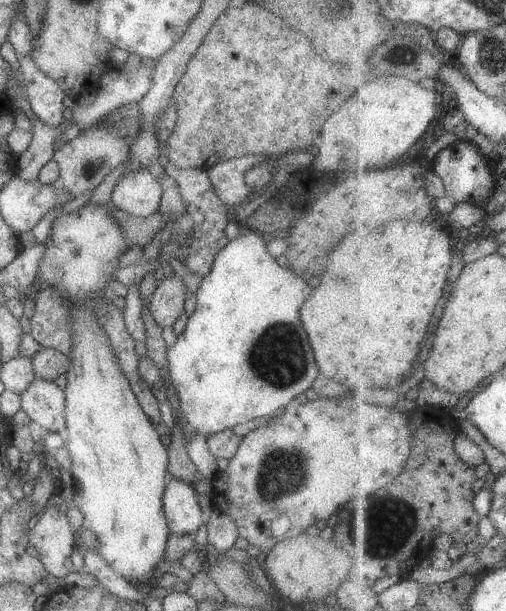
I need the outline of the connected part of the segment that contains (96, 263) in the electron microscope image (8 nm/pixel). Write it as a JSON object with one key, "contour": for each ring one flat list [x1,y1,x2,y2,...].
{"contour":[[109,203,80,206,76,210,65,213,59,210,51,224,45,249,39,259,37,284,41,291,59,293,61,301,67,307,67,327,71,329,71,353,69,365,65,373,64,387,65,427,67,427,67,449,71,455,69,469,73,491,73,503,83,513,85,525,95,534,99,545,97,553,101,561,105,561,111,569,138,589,146,588,146,583,156,572,157,563,164,559,165,541,170,531,168,522,161,507,161,495,165,489,168,471,168,453,161,444,154,425,143,413,141,406,127,377,121,373,115,353,107,343,107,337,99,325,95,309,89,301,112,293,109,291,109,280,113,279,113,271,119,269,118,258,125,253,131,243,131,233,122,235,121,227,111,216]]}

